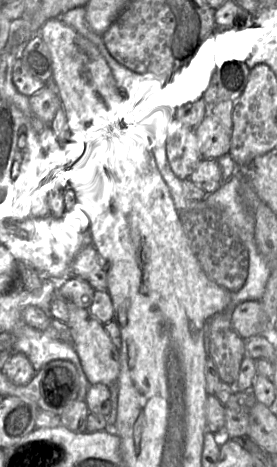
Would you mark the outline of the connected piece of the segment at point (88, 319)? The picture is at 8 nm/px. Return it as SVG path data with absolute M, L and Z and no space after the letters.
M66 301L66 304L72 345L89 384L101 383L108 386L116 382L119 375L118 352L104 331L101 322L87 308L76 305L73 301Z

